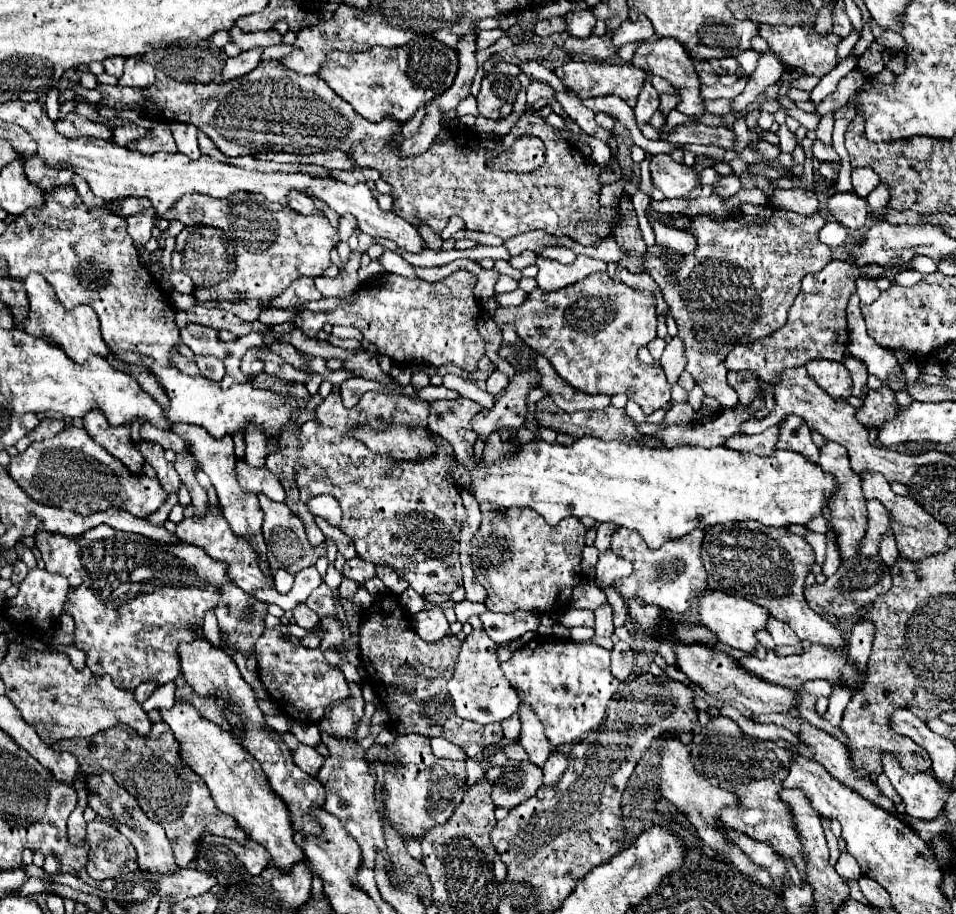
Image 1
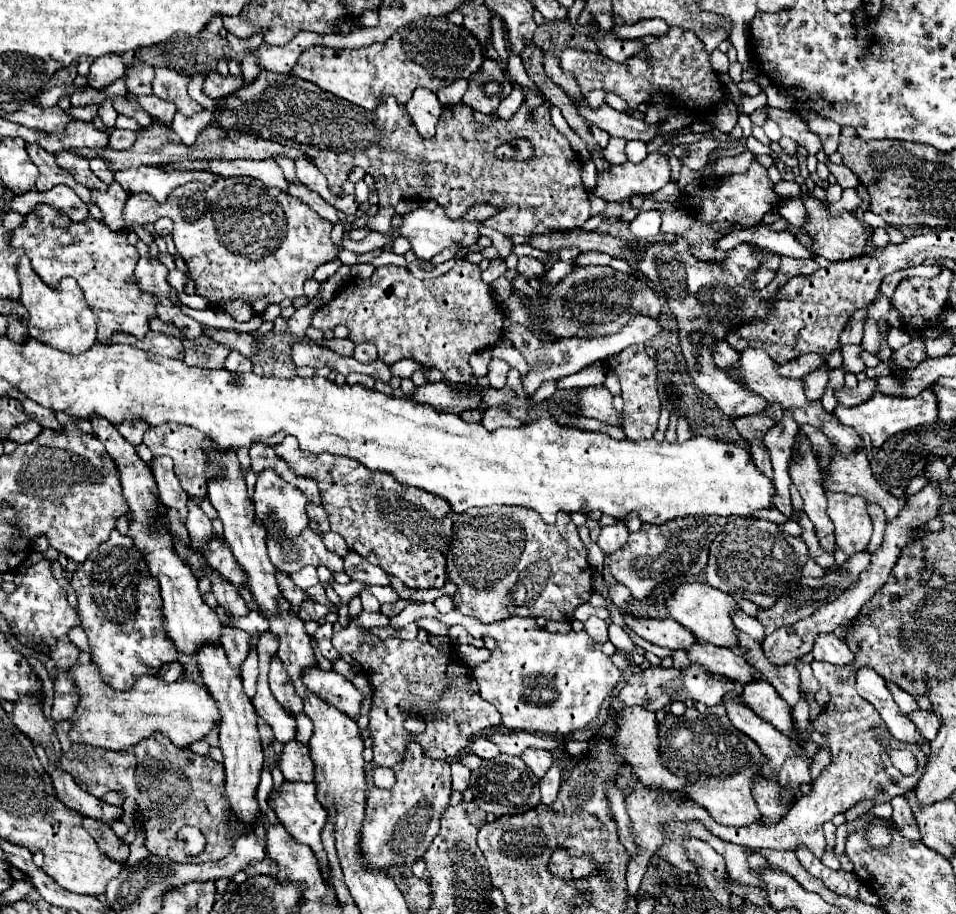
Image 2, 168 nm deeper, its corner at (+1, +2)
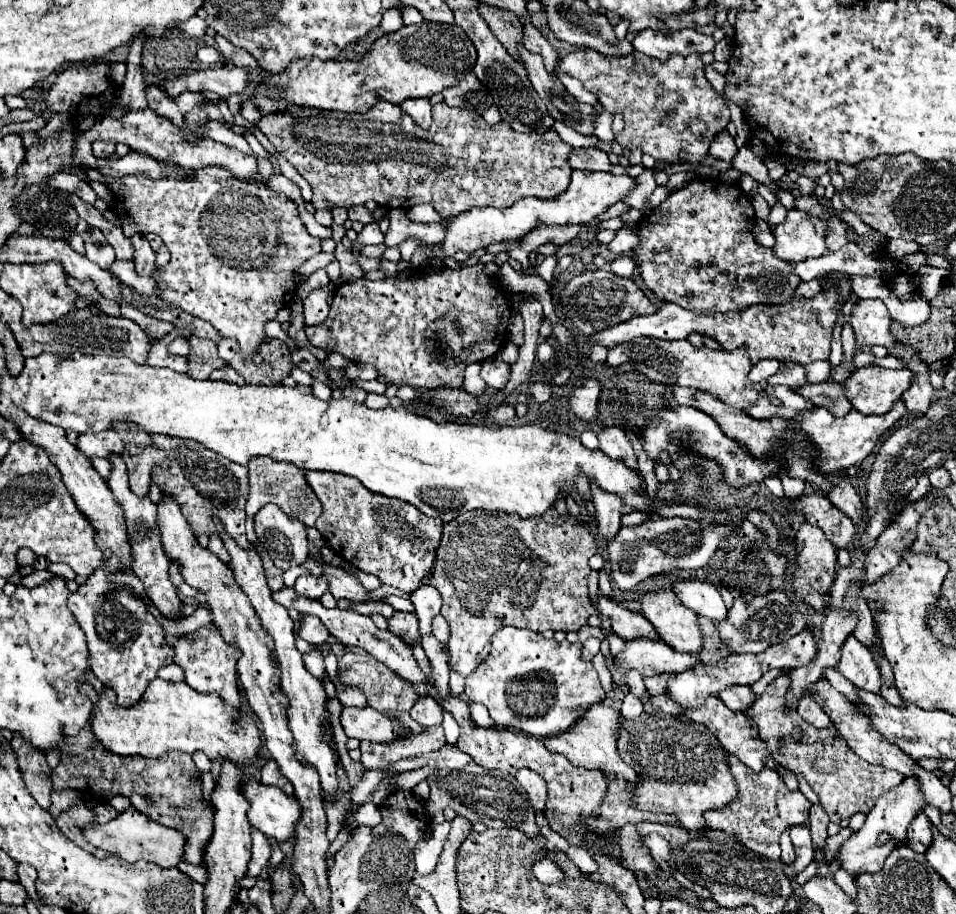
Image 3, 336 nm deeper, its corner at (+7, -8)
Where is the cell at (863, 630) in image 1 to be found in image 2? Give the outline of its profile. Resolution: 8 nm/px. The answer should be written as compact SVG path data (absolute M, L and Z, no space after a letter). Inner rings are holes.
M823 735L823 738L825 746L816 753L812 761L812 765L810 765L810 777L812 777L810 785L814 785L814 783L816 783L816 779L820 777L820 773L824 771L825 767L829 765L831 761L830 749L828 747L826 735Z

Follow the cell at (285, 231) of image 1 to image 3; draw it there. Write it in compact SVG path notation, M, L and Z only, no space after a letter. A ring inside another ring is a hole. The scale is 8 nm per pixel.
M222 167L198 169L196 177L190 181L178 181L172 177L152 181L144 175L126 175L122 179L106 177L106 185L114 193L114 211L118 211L124 235L131 238L137 233L156 233L172 255L170 261L174 261L174 267L160 273L162 299L212 323L222 337L238 339L244 355L250 355L260 341L266 339L262 325L268 319L274 319L278 309L290 305L296 297L296 269L322 251L320 239L310 237L298 217L296 205L288 197L268 191L262 183L240 181Z

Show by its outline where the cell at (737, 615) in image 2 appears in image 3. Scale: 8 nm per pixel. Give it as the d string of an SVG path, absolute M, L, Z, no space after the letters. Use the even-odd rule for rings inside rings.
M680 581L674 587L674 593L682 599L682 603L696 611L702 617L712 619L714 623L722 623L726 621L728 609L722 601L722 595L718 591L718 587L714 583L706 583L706 581Z

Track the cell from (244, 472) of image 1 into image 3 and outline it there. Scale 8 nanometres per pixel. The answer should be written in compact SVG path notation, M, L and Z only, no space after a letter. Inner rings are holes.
M266 505L254 515L254 531L258 543L270 553L270 559L282 571L302 565L308 555L306 525L286 515L278 505Z

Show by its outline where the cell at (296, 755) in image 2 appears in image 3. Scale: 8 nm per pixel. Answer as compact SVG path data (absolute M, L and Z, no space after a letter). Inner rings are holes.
M270 759L264 767L262 767L262 783L266 785L274 785L274 787L280 787L286 795L292 795L294 793L294 787L288 783L288 779L280 773L278 769L278 763L274 759Z

